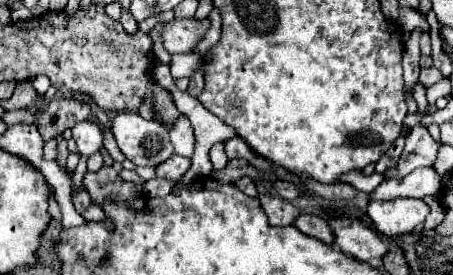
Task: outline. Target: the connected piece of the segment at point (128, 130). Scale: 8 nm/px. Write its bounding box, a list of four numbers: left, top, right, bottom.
[111,113,175,167]

